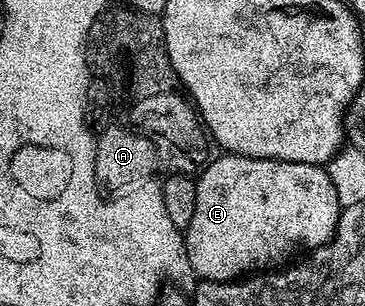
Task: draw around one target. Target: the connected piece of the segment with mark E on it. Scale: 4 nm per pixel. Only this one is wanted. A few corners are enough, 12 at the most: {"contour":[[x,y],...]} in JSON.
{"contour":[[221,154],[184,229],[194,277],[313,252],[342,206],[320,164]]}

